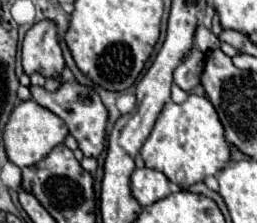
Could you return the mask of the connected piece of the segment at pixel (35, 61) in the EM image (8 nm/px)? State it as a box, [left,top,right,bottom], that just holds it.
[21,19,63,77]

